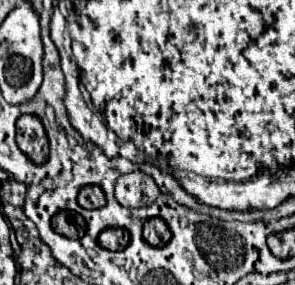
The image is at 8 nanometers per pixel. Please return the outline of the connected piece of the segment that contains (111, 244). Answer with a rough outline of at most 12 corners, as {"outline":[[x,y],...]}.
{"outline":[[116,229],[100,233],[100,245],[110,251],[126,247],[130,239],[120,237]]}

